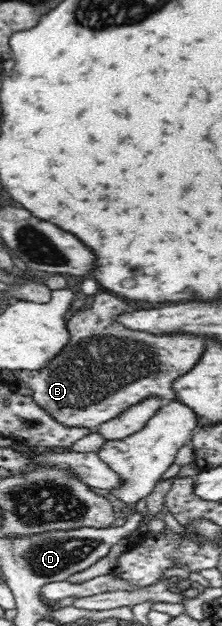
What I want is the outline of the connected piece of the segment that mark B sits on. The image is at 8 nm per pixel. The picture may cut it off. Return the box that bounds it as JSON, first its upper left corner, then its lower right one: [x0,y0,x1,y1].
[16,292,206,430]

